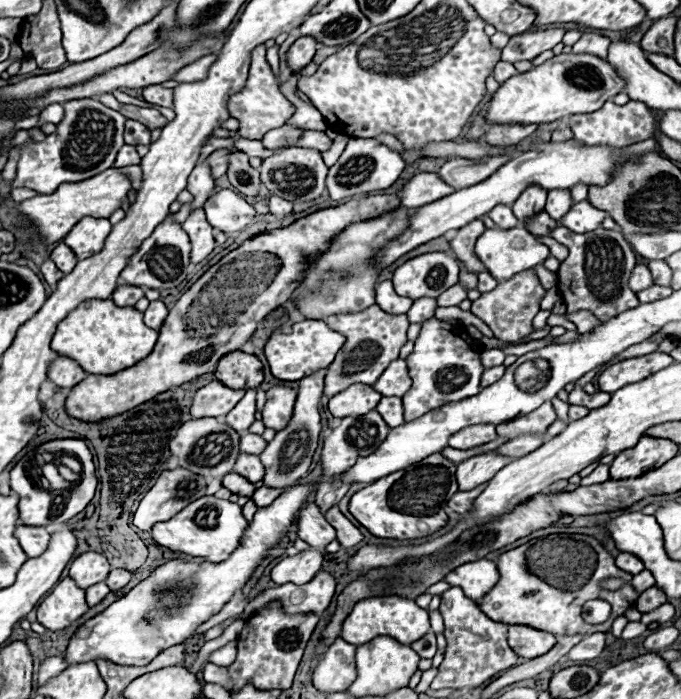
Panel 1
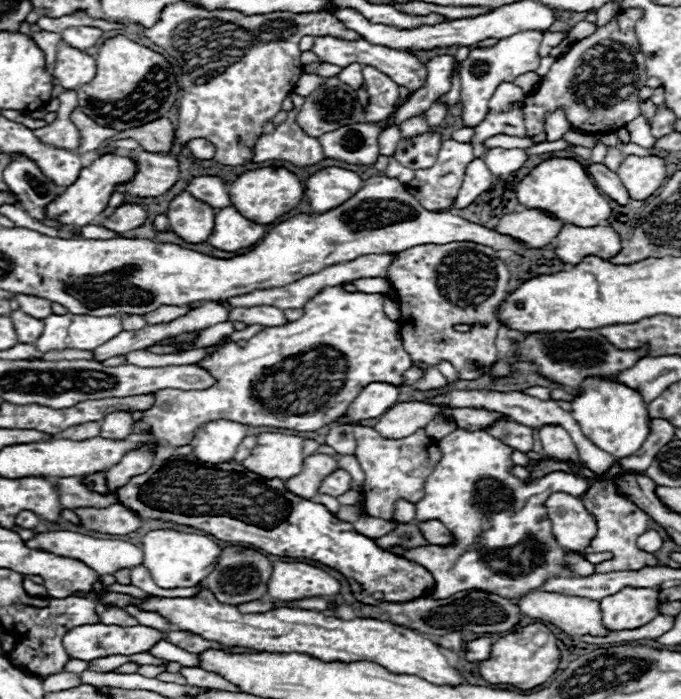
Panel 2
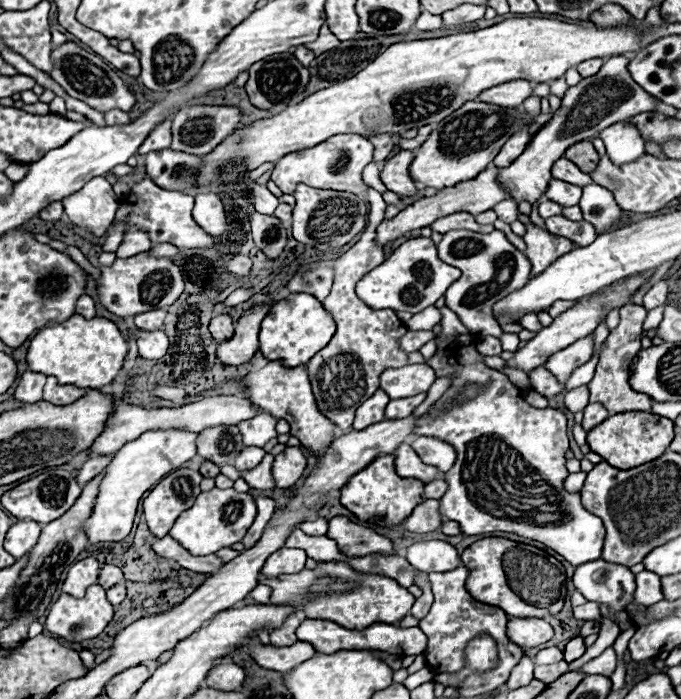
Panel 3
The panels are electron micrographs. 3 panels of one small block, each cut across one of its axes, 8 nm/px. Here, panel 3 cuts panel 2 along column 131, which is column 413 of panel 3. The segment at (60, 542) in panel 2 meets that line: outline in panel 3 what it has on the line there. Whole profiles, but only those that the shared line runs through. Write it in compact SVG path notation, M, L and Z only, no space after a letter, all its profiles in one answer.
M444 540L414 542L406 548L406 560L420 572L448 572L460 566L456 548Z

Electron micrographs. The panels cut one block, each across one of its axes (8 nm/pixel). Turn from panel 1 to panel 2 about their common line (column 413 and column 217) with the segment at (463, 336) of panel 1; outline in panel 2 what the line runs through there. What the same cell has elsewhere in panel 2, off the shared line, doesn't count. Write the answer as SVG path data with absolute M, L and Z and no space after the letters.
M342 286L328 288L316 294L302 310L302 318L288 322L286 326L266 328L248 340L244 348L228 342L224 348L204 358L200 366L208 366L218 380L208 390L160 390L156 392L156 404L144 412L144 420L134 424L134 432L140 434L152 426L154 436L170 442L172 446L190 444L198 426L210 420L234 420L248 426L274 426L296 432L312 432L334 422L370 382L396 382L402 384L402 372L412 366L410 354L396 338L398 324L388 320L384 310L384 294L346 292Z

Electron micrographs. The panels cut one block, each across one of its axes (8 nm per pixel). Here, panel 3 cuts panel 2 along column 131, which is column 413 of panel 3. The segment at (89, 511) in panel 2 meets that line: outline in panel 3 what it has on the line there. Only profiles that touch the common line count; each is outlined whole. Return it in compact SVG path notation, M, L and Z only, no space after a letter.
M422 502L418 504L412 514L400 524L404 530L408 532L418 532L418 534L424 534L424 532L432 532L432 530L438 530L442 524L442 518L438 514L438 502Z

